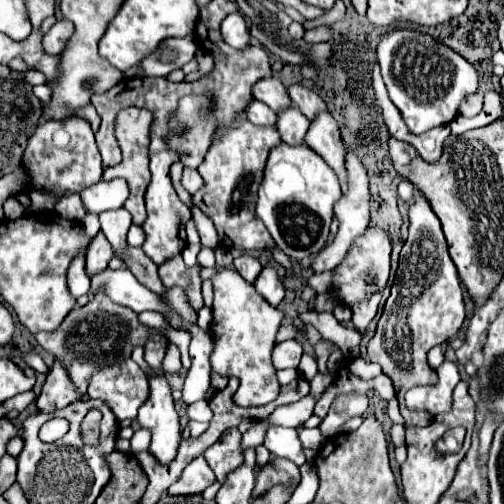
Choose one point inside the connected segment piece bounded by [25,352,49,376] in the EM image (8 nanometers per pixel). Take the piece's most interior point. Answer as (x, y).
(34, 360)

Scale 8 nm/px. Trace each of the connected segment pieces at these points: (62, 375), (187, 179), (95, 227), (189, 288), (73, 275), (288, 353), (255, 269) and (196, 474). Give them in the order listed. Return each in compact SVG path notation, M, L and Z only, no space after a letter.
M55 362L43 384L39 400L35 400L35 406L39 412L53 412L53 408L65 408L79 398L83 396L71 384L65 368L59 362Z
M185 168L181 184L183 184L183 188L185 188L191 195L194 195L201 186L203 186L203 180L201 180L201 176L199 176L199 172L197 172L197 170Z
M87 214L87 216L83 218L83 230L85 230L85 234L91 236L91 238L99 232L99 218L97 218L97 214Z
M175 256L173 260L165 260L165 264L159 266L159 276L165 286L181 286L187 292L187 298L195 310L203 308L203 296L201 296L201 266L185 266L181 256Z
M81 252L75 260L73 260L73 264L71 264L71 268L69 268L69 274L67 274L67 280L69 280L69 290L71 290L71 294L75 296L75 298L79 298L79 296L83 296L83 294L87 294L89 292L89 286L91 286L91 282L89 282L89 278L85 276L85 252Z
M285 340L285 342L279 342L275 344L273 348L273 366L277 370L283 370L283 368L297 368L299 360L301 360L301 344L297 340Z
M243 254L243 256L235 258L233 266L235 266L235 270L237 270L237 272L247 280L247 282L255 282L255 278L259 276L259 272L263 270L261 262L259 262L257 258L249 256L249 254Z
M203 456L195 458L181 474L181 478L169 486L169 494L179 494L179 496L189 496L189 494L203 494L207 486L215 482L215 474L205 462Z

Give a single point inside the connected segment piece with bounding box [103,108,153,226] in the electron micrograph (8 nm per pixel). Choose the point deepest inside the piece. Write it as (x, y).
(133, 125)

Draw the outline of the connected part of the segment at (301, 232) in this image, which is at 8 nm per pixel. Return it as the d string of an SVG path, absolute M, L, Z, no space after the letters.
M281 144L271 150L257 198L257 216L273 236L275 244L293 260L317 254L329 238L333 206L341 198L335 172L307 144Z

